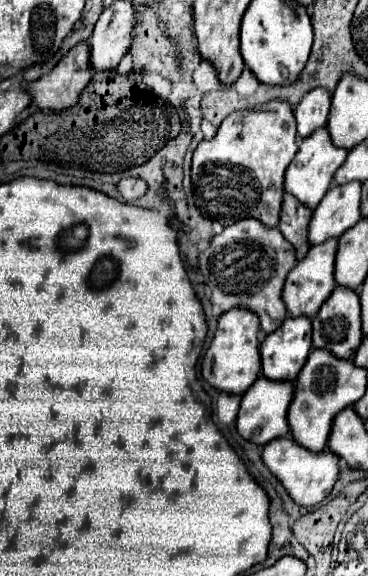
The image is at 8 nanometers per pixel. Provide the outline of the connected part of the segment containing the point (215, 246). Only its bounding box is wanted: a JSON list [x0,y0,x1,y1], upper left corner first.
[198,218,296,334]

